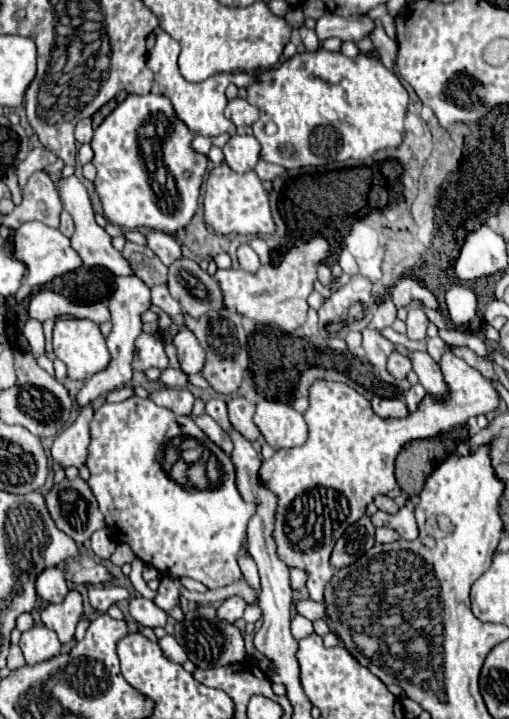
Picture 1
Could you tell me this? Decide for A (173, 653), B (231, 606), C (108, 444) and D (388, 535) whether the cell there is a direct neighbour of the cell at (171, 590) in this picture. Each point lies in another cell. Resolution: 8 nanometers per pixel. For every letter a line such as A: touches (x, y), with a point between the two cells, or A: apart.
A: apart
B: apart
C: touches (170, 577)
D: apart

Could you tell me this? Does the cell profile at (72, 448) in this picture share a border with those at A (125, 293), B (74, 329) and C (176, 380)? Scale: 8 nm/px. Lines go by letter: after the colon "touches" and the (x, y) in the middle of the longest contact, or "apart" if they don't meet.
A: touches (86, 404)
B: apart
C: apart

